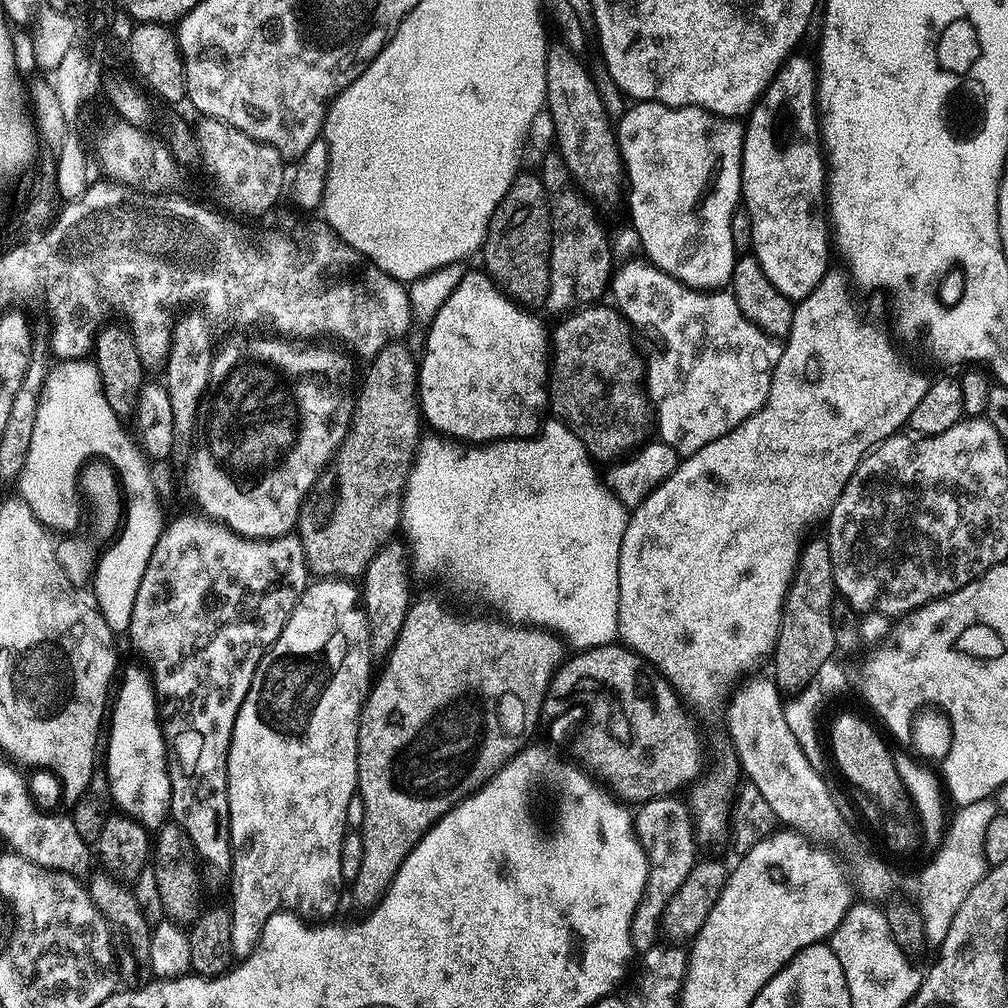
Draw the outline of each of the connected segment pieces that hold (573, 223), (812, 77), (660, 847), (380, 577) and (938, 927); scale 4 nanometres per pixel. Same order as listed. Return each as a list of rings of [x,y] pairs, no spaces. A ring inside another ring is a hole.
[[[552,152],[545,156],[542,162],[540,177],[544,191],[548,195],[549,216],[552,224],[552,242],[550,250],[550,290],[548,291],[547,311],[550,310],[556,318],[564,318],[569,314],[597,303],[600,295],[607,293],[610,281],[614,275],[614,263],[612,264],[612,252],[609,249],[608,238],[596,218],[597,209],[592,202],[575,186],[568,172],[568,168],[561,159],[559,153]]]
[[[793,54],[768,84],[755,108],[746,120],[744,153],[740,171],[740,195],[752,223],[752,251],[757,262],[766,270],[766,278],[782,290],[787,300],[805,300],[830,271],[830,220],[826,215],[826,157],[822,151],[816,77],[818,68],[801,54]]]
[[[675,795],[659,796],[639,805],[634,812],[636,837],[648,859],[648,877],[644,887],[644,897],[634,910],[632,919],[632,947],[637,953],[649,952],[657,943],[656,936],[661,931],[661,916],[666,904],[685,881],[691,868],[697,864],[698,841],[694,833],[694,821],[689,805],[676,800]]]
[[[387,543],[378,554],[374,554],[370,566],[362,577],[362,607],[368,619],[372,655],[376,658],[387,657],[396,645],[396,639],[400,637],[400,631],[406,622],[406,614],[410,607],[410,599],[408,600],[408,576],[410,577],[408,556],[405,545],[396,543]]]
[[[995,799],[970,802],[970,806],[959,806],[955,809],[956,817],[951,817],[943,834],[942,847],[935,853],[936,861],[920,876],[919,907],[926,917],[928,935],[932,938],[943,937],[944,930],[950,926],[954,914],[958,914],[958,906],[966,902],[966,894],[978,886],[978,882],[986,871],[986,853],[984,835],[986,826],[990,826],[990,818],[998,811]]]

